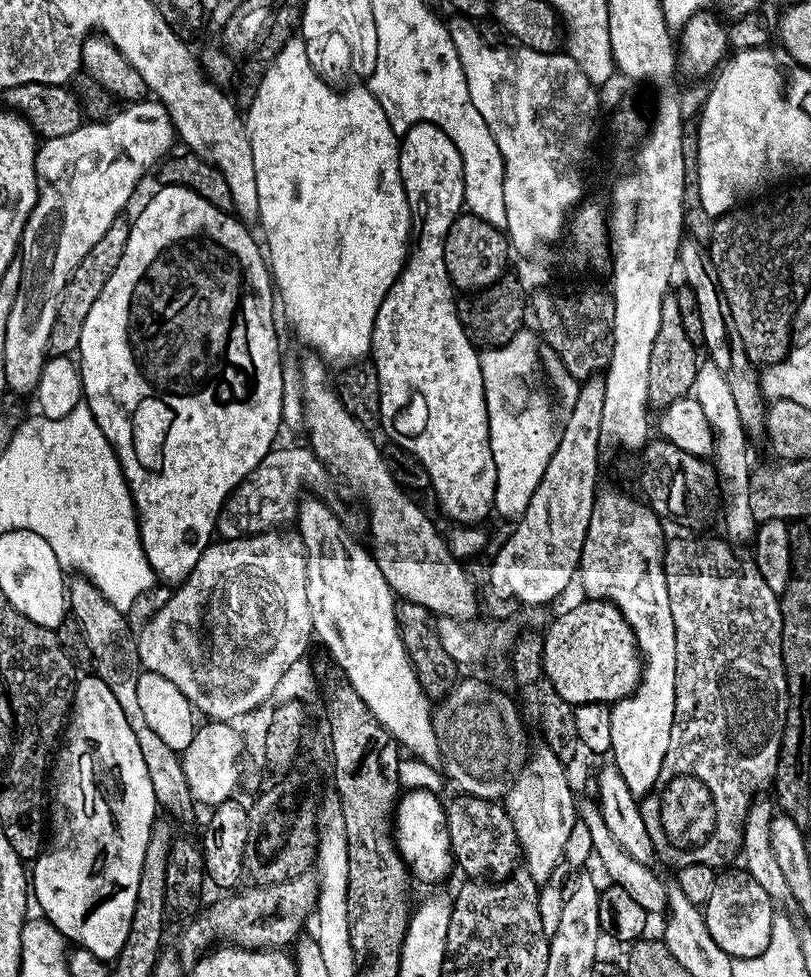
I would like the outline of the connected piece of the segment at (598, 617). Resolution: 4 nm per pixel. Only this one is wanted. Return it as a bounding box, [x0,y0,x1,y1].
[543,598,642,706]

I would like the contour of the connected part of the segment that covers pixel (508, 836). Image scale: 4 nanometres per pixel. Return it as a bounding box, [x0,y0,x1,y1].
[445,793,520,882]

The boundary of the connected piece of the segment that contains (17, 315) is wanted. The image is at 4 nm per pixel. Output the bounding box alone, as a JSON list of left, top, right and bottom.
[6,98,177,398]

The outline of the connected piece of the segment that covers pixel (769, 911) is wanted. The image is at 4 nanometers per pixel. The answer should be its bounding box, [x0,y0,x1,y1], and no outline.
[702,871,774,960]

